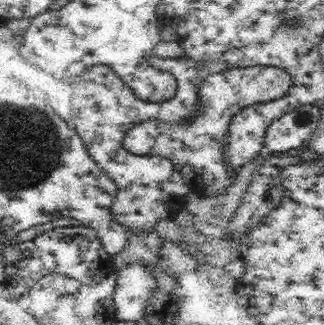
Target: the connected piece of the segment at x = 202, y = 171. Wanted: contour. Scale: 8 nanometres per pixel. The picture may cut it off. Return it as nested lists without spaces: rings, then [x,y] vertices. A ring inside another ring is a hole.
[[[273,66],[226,67],[219,73],[205,77],[199,83],[198,102],[195,113],[183,123],[165,123],[149,120],[133,125],[125,134],[122,144],[137,155],[161,155],[173,160],[181,177],[189,183],[191,191],[204,197],[217,197],[226,192],[237,172],[229,166],[224,156],[228,144],[230,121],[242,108],[253,103],[269,102],[284,97],[291,85],[291,74]],[[259,79],[259,81],[251,81]]]

